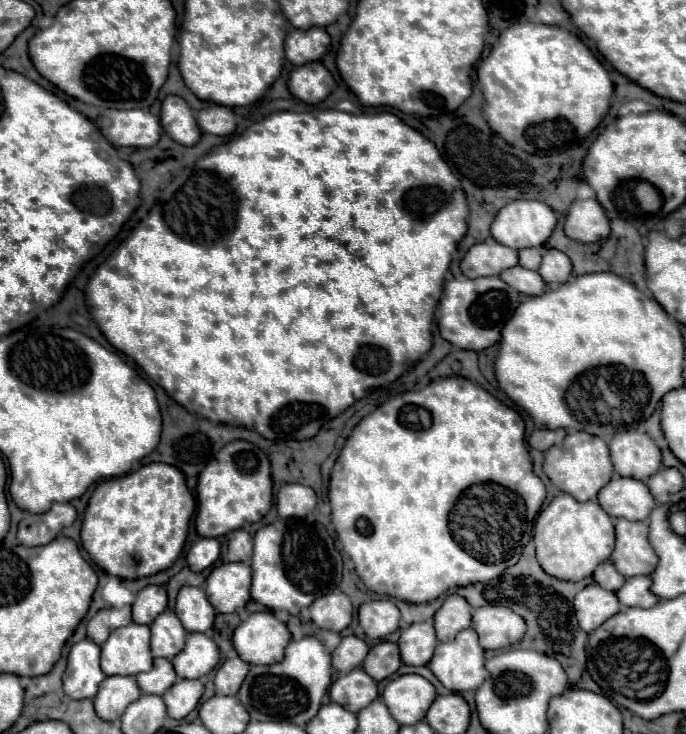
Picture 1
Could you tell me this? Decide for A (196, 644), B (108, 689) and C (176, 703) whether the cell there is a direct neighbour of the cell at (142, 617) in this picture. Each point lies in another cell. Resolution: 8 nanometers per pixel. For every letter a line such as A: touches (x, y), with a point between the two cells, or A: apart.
A: apart
B: apart
C: apart

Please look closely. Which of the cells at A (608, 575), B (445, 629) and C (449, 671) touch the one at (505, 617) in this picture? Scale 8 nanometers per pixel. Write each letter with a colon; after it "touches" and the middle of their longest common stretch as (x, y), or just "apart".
A: apart
B: touches (471, 616)
C: touches (478, 639)

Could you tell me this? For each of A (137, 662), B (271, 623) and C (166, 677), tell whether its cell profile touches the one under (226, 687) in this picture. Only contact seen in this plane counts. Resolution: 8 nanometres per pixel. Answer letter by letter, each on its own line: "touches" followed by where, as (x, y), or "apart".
A: apart
B: touches (243, 659)
C: apart

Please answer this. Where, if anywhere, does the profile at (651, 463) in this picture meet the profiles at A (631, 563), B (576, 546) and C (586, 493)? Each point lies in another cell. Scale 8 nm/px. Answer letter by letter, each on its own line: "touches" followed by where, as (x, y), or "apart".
A: apart
B: apart
C: touches (610, 457)

